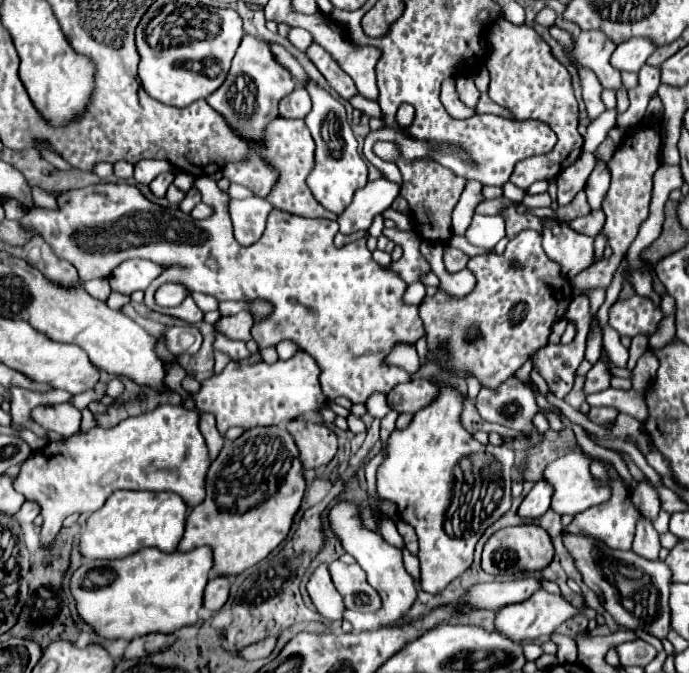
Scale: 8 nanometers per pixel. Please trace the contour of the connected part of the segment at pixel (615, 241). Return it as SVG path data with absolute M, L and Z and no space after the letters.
M639 126L633 128L629 134L625 134L625 142L615 150L613 158L607 162L609 174L611 174L611 188L607 192L607 198L603 202L603 212L607 216L607 222L603 226L603 234L609 238L609 246L613 248L611 258L599 260L591 270L581 272L579 278L573 280L577 288L607 288L613 280L613 272L617 270L623 254L629 250L631 242L637 236L637 230L641 222L645 222L649 214L649 202L651 202L651 190L653 190L653 174L661 166L661 128L647 126L641 130Z

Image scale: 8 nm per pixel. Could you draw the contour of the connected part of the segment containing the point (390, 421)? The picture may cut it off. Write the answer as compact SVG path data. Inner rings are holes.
M391 410L383 420L381 420L381 442L385 442L389 438L389 432L395 428L395 420L397 420L397 412Z

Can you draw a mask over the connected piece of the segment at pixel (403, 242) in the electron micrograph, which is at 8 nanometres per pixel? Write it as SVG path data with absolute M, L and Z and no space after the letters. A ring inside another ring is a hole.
M385 228L383 234L393 240L395 244L403 246L403 255L398 261L392 261L389 268L397 272L401 278L405 278L407 284L419 282L421 276L431 272L429 262L423 258L423 254L419 252L419 244L421 238L415 232L401 232L397 228Z

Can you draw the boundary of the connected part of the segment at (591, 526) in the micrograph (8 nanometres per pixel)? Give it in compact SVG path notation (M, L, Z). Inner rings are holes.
M615 474L613 478L613 494L607 502L599 504L599 506L593 506L581 514L577 514L573 518L573 522L567 526L569 532L575 532L575 534L589 534L589 536L595 536L599 540L603 540L609 548L617 548L617 550L629 550L631 548L631 542L633 542L633 534L635 534L635 524L637 524L637 518L641 516L637 512L637 508L631 504L631 492L623 486L621 478Z

